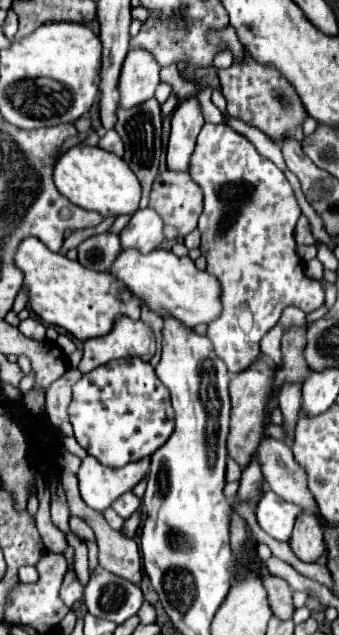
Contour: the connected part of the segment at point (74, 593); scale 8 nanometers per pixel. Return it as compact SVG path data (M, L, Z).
M67 572L65 580L63 580L63 588L61 588L61 600L73 608L73 604L83 596L83 586L79 584L77 576L73 572Z

